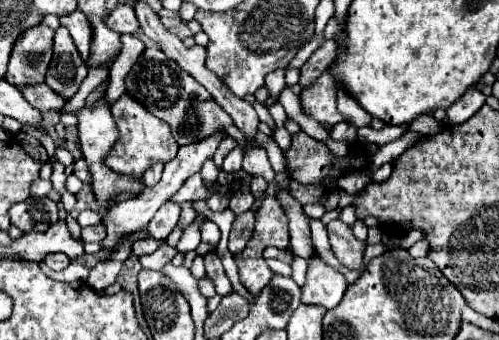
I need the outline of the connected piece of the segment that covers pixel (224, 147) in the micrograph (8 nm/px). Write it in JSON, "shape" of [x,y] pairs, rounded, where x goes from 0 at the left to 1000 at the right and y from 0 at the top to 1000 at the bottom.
{"shape":[[[455,403],[441,421],[427,459],[427,471],[437,491],[445,488],[449,462],[463,447],[473,426],[475,421],[465,403]]]}

